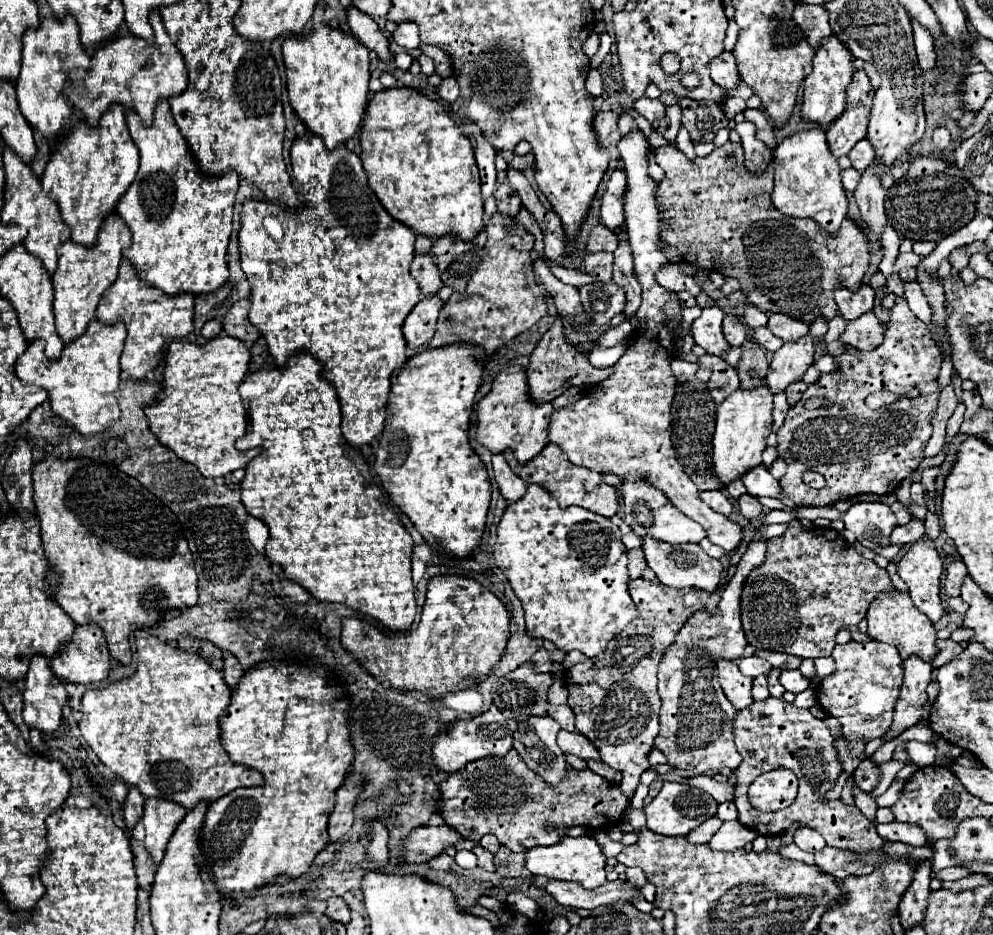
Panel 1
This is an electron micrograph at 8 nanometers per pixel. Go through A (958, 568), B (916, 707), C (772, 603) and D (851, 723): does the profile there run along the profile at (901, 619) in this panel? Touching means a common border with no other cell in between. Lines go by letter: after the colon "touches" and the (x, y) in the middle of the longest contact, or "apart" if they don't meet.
A: apart
B: touches (919, 656)
C: touches (874, 598)
D: touches (891, 644)

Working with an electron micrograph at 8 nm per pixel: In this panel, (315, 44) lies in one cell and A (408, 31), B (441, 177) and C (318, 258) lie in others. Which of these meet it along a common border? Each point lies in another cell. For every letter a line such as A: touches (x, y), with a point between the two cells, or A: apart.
A: apart
B: touches (365, 111)
C: touches (323, 142)

